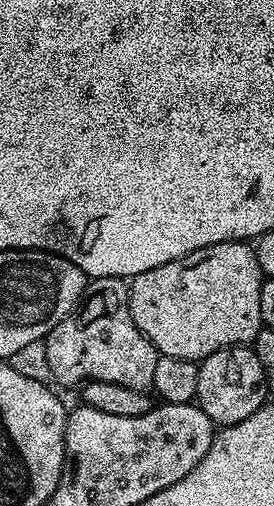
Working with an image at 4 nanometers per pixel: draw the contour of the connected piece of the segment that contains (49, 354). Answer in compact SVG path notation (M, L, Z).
M115 277L93 279L85 286L79 303L73 307L71 313L50 333L44 336L42 342L46 345L46 361L50 361L50 373L53 380L64 387L79 388L93 379L94 381L114 381L114 385L126 385L130 389L139 391L151 388L154 381L154 365L158 352L148 338L134 325L134 317L130 317L128 304L128 283Z

